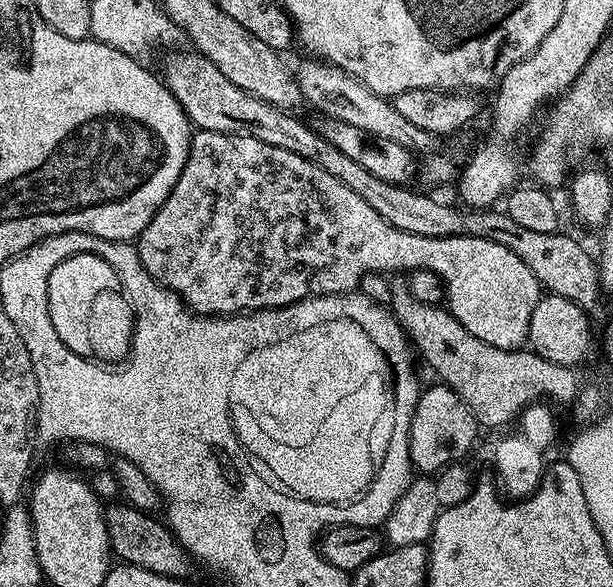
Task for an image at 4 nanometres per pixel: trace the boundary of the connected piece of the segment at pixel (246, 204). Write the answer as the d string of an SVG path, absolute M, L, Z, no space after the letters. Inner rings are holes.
M204 129L192 132L191 146L189 147L189 155L185 159L185 167L181 171L173 191L169 191L169 199L165 199L165 203L161 203L161 207L155 212L151 222L139 232L137 248L141 263L145 267L145 271L149 271L153 280L164 285L166 289L172 289L178 293L183 304L191 312L204 315L234 315L260 309L280 309L312 295L334 297L340 293L354 293L360 288L364 273L377 272L384 275L399 275L402 274L399 273L402 269L404 271L428 269L436 273L443 281L446 308L450 309L451 314L457 319L457 323L461 323L461 327L465 327L465 331L469 331L469 335L477 335L477 339L481 339L481 343L489 343L489 347L522 349L528 344L529 323L533 319L533 311L541 296L540 283L530 267L524 260L519 259L513 251L509 251L509 247L501 247L501 243L493 243L489 239L477 239L476 237L426 237L425 235L413 235L409 231L401 231L397 227L385 223L385 219L381 219L381 215L377 215L377 211L373 211L373 207L369 207L369 203L365 203L365 199L361 199L361 195L349 191L349 187L345 187L345 183L341 183L341 179L333 179L333 175L329 175L329 171L321 171L321 167L309 163L309 159L301 159L301 155L293 155L293 151L281 151L281 147L261 143L261 139L242 137L236 133L214 133Z

